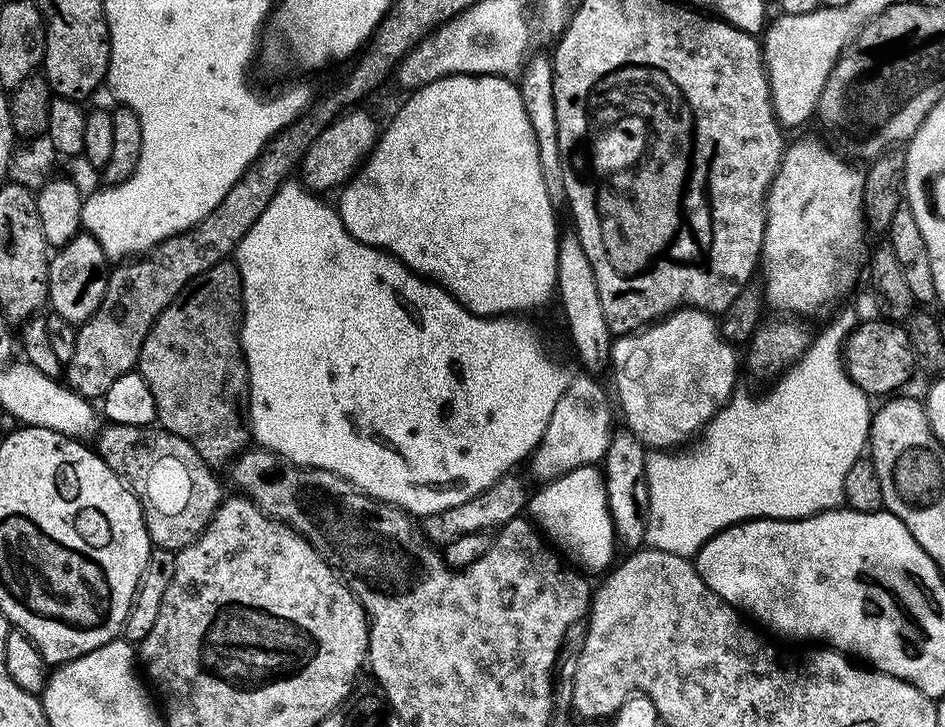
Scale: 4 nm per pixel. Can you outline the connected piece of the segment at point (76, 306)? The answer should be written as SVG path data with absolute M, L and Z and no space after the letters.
M87 234L74 237L69 244L55 249L54 255L48 261L48 304L55 315L66 318L66 322L77 326L85 324L98 310L102 298L106 294L110 261L96 239Z

